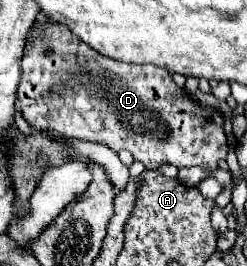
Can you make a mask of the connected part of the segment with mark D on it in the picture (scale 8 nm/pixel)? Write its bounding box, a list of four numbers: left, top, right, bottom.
[17,24,229,172]

